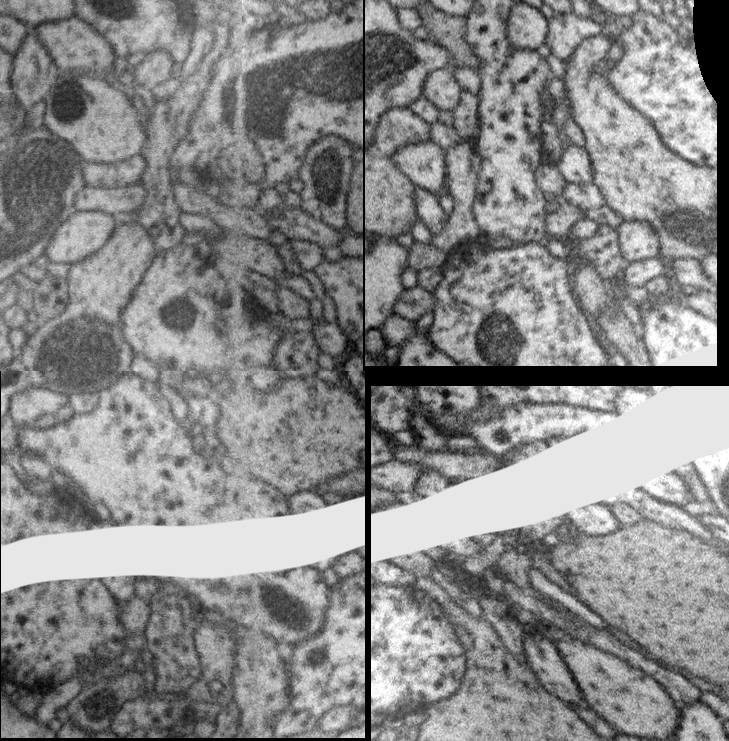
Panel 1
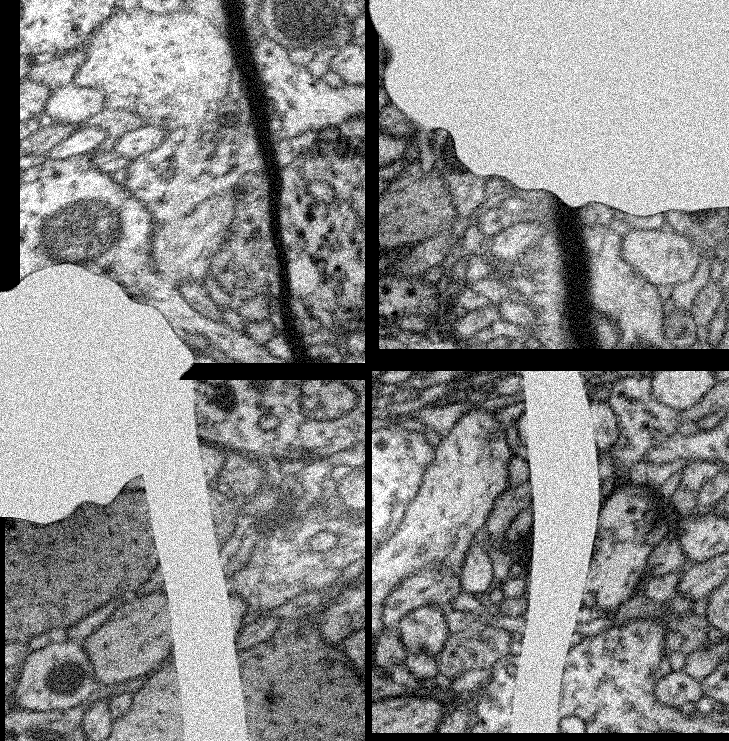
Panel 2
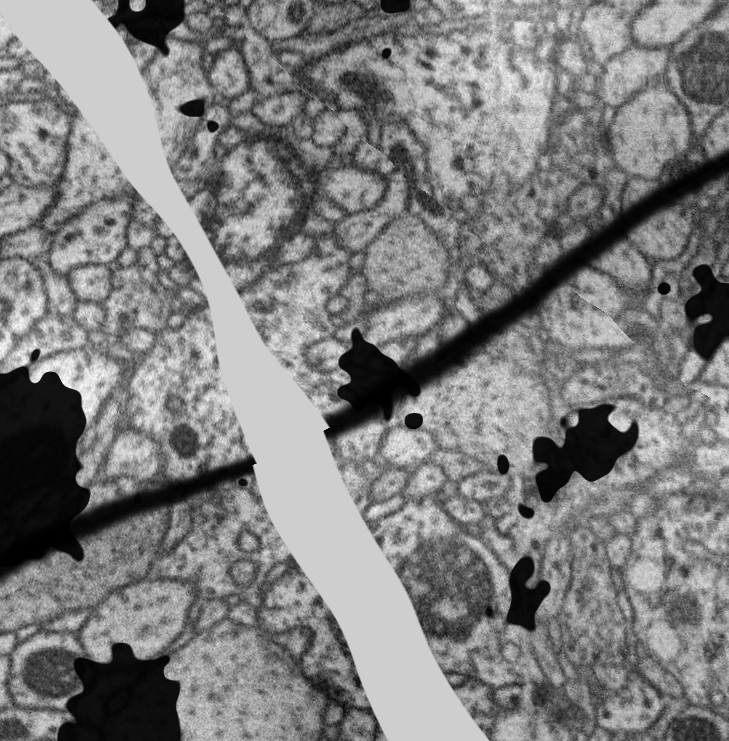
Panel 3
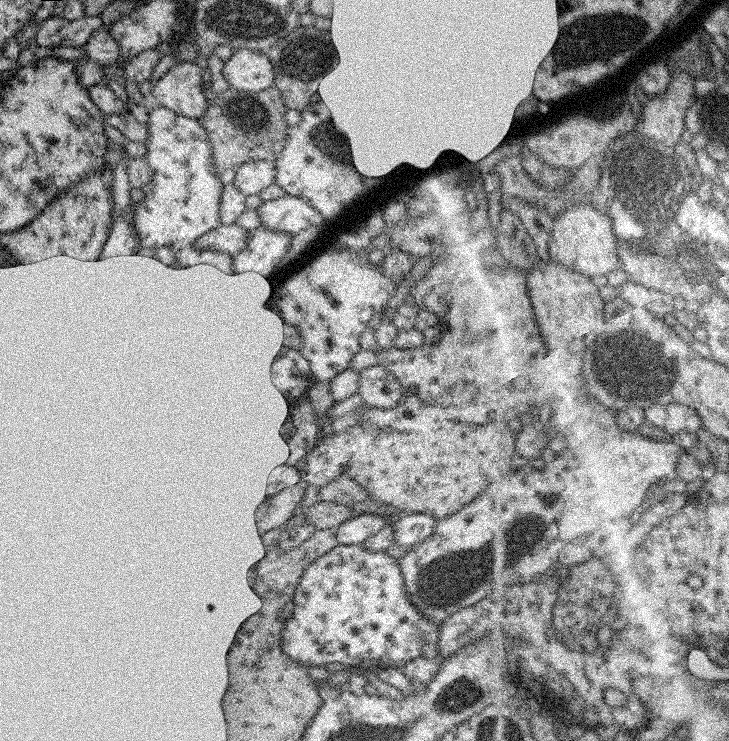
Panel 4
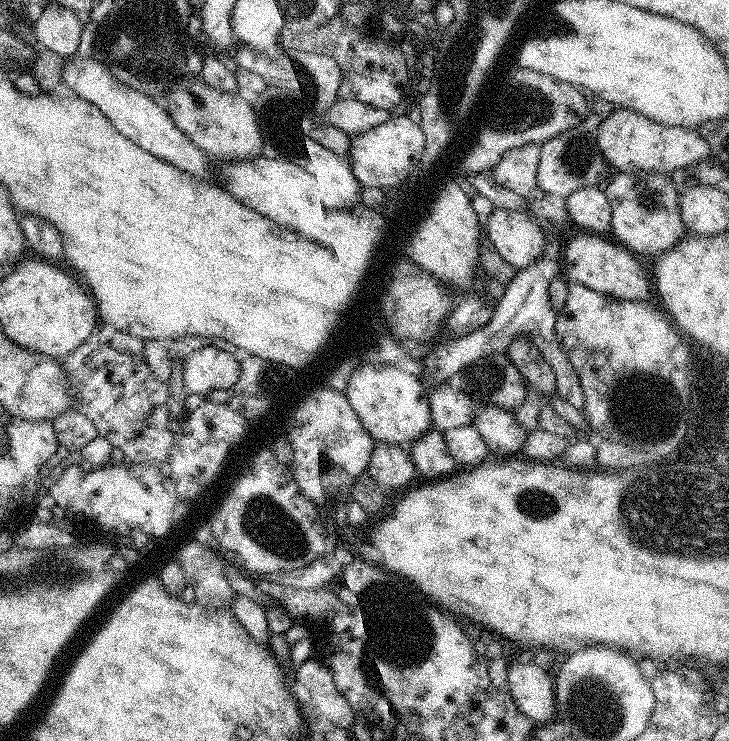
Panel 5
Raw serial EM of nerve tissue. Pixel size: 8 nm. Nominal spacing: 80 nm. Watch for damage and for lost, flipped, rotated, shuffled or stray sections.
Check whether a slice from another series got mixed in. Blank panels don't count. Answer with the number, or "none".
5

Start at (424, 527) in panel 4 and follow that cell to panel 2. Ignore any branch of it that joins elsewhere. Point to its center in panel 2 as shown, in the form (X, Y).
(140, 141)

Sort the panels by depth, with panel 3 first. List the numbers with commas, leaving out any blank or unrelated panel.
3, 2, 1, 4

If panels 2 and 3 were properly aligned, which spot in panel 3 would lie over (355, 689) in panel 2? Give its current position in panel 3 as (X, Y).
(290, 686)

